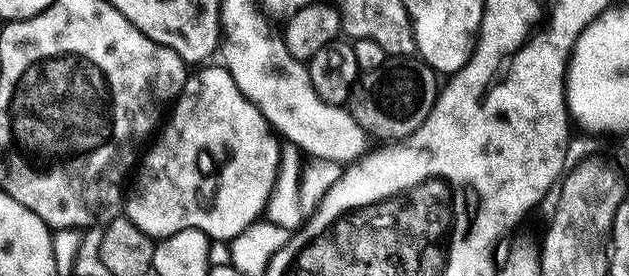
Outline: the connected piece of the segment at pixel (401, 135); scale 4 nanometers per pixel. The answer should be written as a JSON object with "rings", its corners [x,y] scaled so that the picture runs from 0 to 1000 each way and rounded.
{"rings":[[[612,221],[606,246],[572,264],[564,308],[558,315],[548,384],[558,402],[564,446],[591,504],[639,507],[663,464],[669,464],[669,449],[692,388],[700,322],[701,297],[696,279],[690,290],[657,290]]]}

